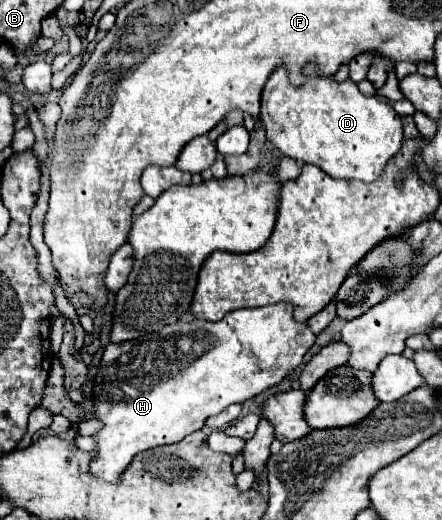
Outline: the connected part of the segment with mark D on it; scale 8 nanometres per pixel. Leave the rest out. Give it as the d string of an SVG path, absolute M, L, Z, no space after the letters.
M307 62L303 66L303 74L305 82L301 86L293 86L289 82L289 72L285 70L285 66L277 66L269 76L261 92L259 114L259 120L267 132L267 140L277 150L281 150L281 154L293 160L315 164L333 178L357 178L365 182L377 179L393 156L399 154L403 144L401 120L393 106L387 102L379 102L377 96L365 96L351 78L337 82L333 76L321 76L313 62Z

